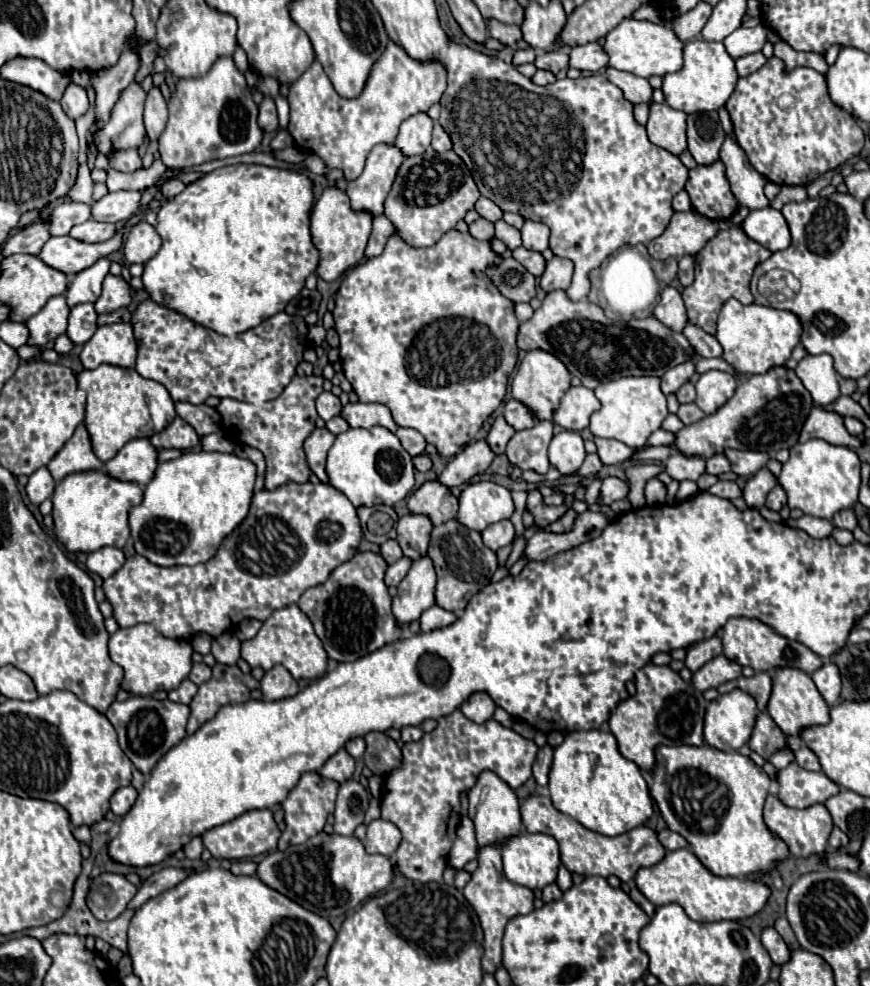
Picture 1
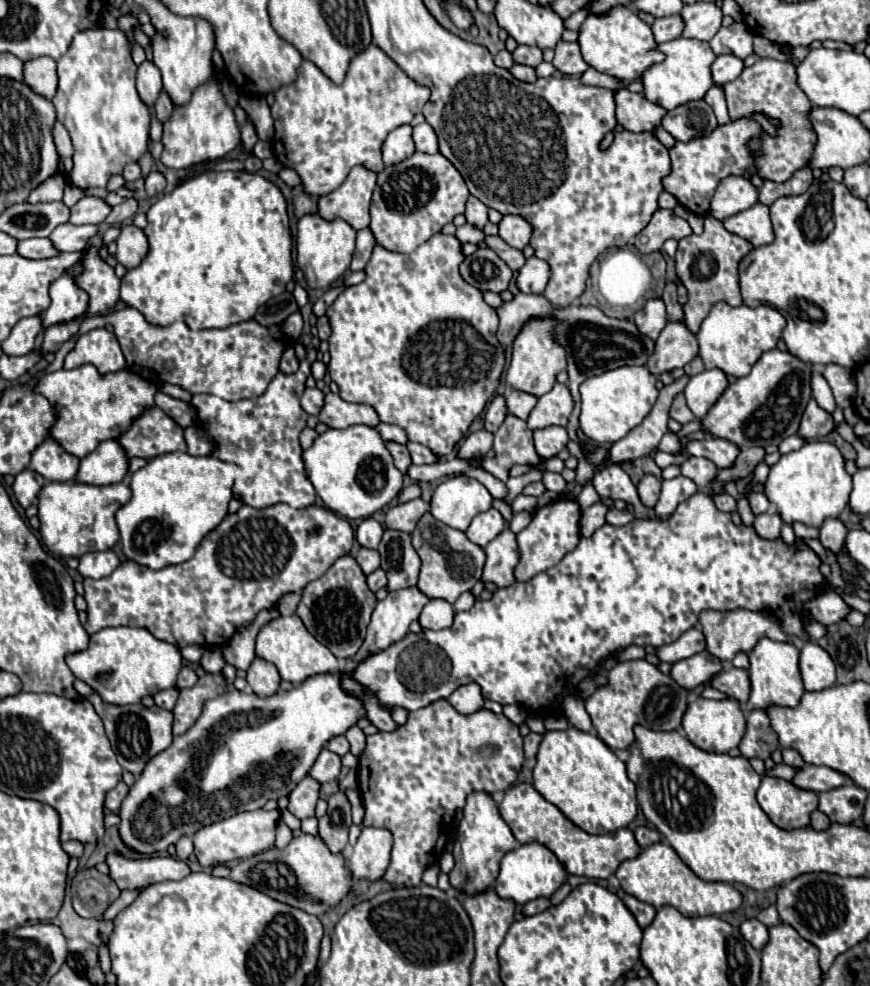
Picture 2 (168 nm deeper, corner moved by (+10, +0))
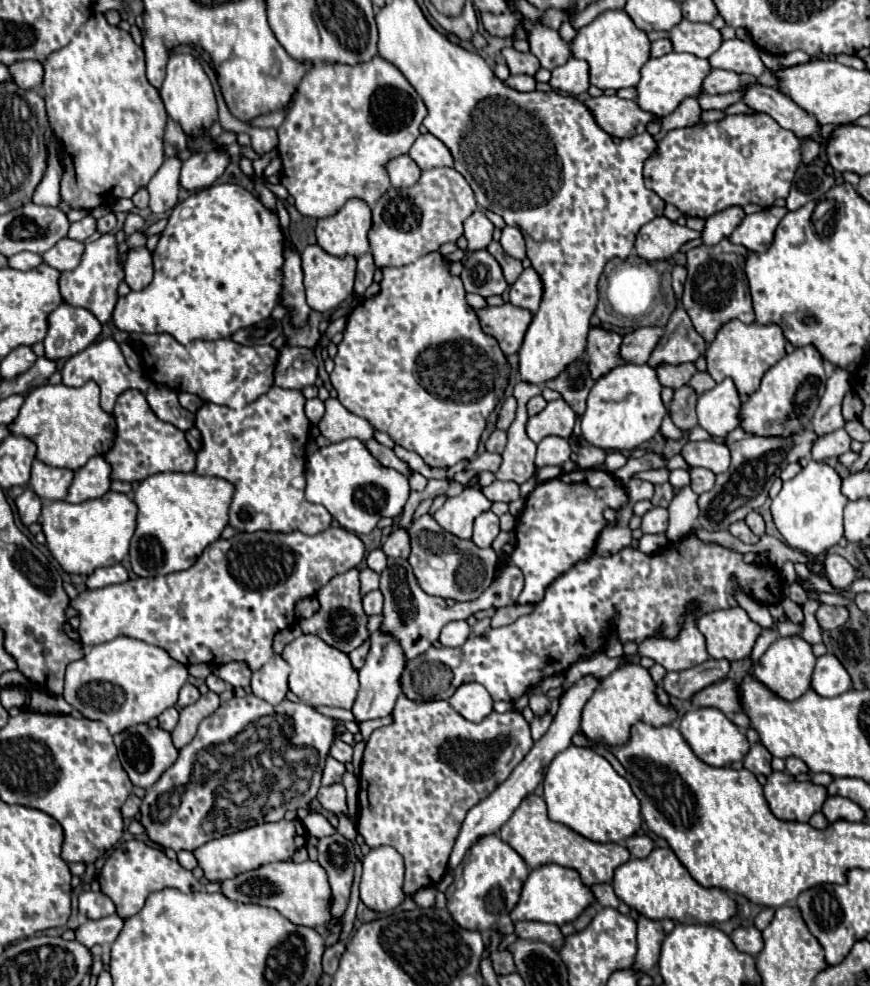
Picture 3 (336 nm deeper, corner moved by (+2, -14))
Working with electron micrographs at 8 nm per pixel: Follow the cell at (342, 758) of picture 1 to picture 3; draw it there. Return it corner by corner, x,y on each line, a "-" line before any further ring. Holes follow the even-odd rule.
332,757
326,759
326,767
324,767
324,775
322,775
322,785
334,785
334,783
342,783
342,775
346,773
344,765

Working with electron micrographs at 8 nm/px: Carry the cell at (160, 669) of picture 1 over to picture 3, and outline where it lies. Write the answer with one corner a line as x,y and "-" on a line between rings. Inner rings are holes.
116,637
90,647
84,659
72,661
66,667
64,699
84,717
102,721
114,735
126,727
148,723
164,709
176,705
178,691
186,679
186,667
172,659
162,647
130,637

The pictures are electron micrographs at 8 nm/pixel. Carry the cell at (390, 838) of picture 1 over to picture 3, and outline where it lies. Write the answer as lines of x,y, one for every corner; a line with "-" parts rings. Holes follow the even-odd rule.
388,845
370,849
362,861
360,899
374,911
392,911
404,901
404,861
402,855

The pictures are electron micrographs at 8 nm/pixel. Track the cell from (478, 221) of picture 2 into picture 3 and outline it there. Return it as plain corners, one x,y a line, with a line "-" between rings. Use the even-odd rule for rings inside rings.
476,209
464,223
464,237
468,239
468,251
472,253
486,249
492,243
492,233
494,233
492,221
484,215
484,211

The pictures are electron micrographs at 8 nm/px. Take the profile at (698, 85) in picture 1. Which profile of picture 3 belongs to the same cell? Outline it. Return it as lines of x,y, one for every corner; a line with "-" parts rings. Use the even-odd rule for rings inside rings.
668,53
664,57
658,59
650,59
644,67
642,67
642,79
638,83
638,105
640,109
654,113
656,117
666,117
670,115
670,111
674,111
678,107
678,103
682,103
682,99
686,99
686,95
694,95
700,97
702,91
702,83
706,79
706,75
710,75
712,67
708,63
708,59
700,59
694,57
690,53

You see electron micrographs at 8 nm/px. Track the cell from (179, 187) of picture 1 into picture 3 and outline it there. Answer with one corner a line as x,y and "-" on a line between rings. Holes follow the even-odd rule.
172,157
162,163
156,175
148,183
150,193
150,209
154,213
170,213
178,201
178,175
180,175
180,159

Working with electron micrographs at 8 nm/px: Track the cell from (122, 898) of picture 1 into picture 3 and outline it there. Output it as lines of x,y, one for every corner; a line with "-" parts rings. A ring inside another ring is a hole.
82,891
78,897
78,911
86,919
102,919
116,913
116,905
102,891

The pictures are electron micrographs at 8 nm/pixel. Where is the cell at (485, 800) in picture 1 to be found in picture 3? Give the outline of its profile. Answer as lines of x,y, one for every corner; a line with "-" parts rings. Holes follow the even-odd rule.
484,835
468,849
462,861
462,875
458,875
446,891
448,911
460,927
470,931
488,931
498,925
500,917
508,915
518,903
526,877
528,865
524,859
498,835

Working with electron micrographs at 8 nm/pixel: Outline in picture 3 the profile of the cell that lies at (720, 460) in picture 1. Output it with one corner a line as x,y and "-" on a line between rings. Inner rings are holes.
692,469
690,471
690,477
692,477
692,483
690,483
690,487
694,489
694,493
706,493
706,491
710,491
712,487
714,487
714,481
716,481
716,475
712,473
712,471
708,471
708,469

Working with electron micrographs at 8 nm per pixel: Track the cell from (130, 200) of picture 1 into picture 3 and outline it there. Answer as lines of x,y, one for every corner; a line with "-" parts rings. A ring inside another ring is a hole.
86,215
84,219
80,219
80,221
70,225
68,237
76,239
76,241
86,241
94,233
96,233
96,219
92,215

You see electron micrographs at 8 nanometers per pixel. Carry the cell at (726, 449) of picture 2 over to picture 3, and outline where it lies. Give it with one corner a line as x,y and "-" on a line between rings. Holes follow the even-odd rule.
688,441
682,447
682,457
690,467
704,467
718,473
724,473
730,467
730,451
724,443
712,441

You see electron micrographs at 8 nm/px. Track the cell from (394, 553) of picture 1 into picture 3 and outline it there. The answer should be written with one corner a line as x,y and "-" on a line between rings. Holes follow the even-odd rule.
368,567
364,571
360,571
360,581
362,581
362,593
370,593
374,589
378,589
380,583
380,575
376,571
370,571

